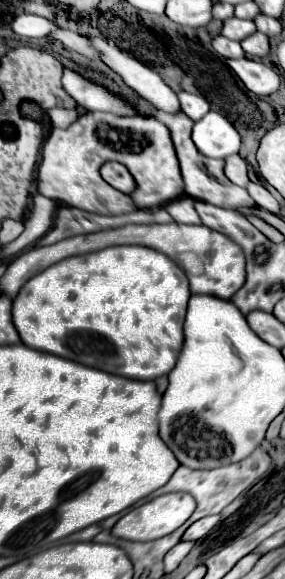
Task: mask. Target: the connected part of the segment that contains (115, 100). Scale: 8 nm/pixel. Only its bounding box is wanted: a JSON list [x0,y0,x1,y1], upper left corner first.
[62,69,138,115]

